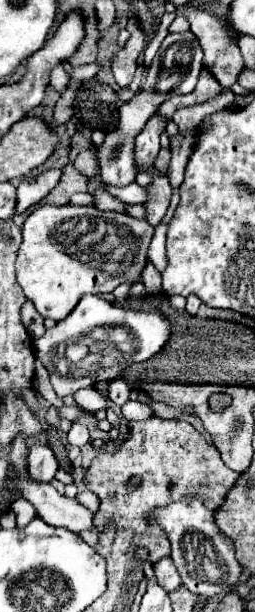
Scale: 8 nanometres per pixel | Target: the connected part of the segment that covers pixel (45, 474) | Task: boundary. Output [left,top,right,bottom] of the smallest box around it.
[29,444,59,482]

